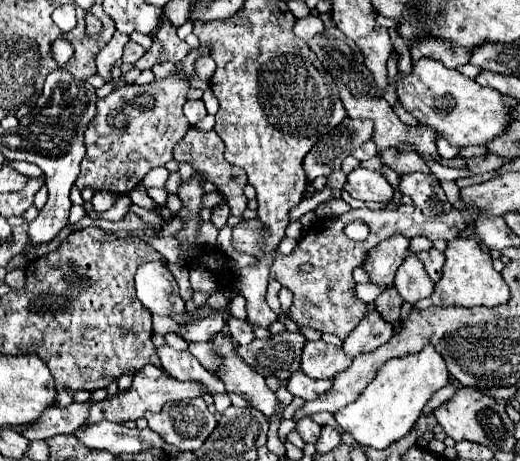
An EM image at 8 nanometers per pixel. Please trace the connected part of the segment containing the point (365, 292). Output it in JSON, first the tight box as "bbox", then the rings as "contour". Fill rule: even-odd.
{"bbox":[357,283,385,303],"contour":[[[367,283],[367,285],[357,285],[357,297],[367,301],[367,303],[373,303],[379,293],[383,293],[385,287],[379,287],[379,285],[373,285],[373,283]]]}

